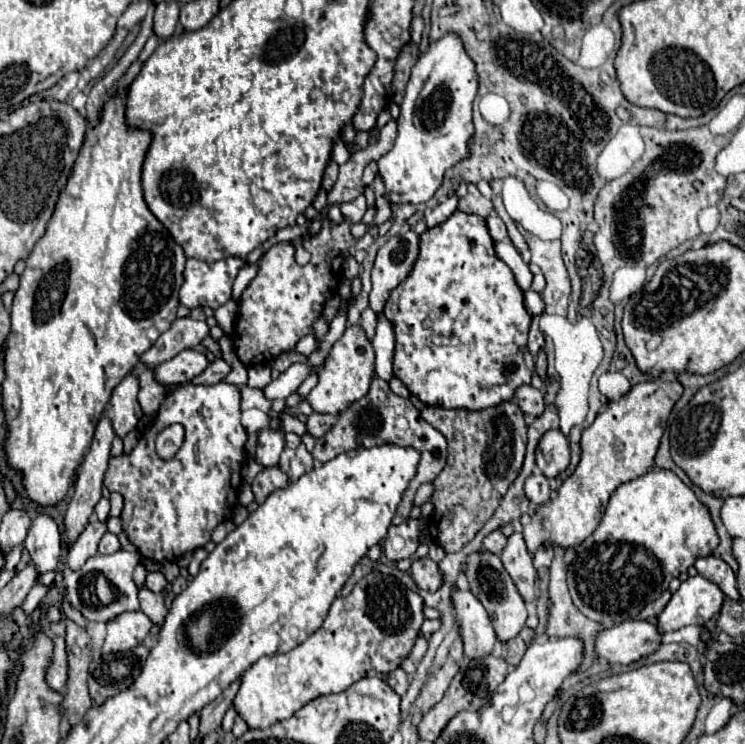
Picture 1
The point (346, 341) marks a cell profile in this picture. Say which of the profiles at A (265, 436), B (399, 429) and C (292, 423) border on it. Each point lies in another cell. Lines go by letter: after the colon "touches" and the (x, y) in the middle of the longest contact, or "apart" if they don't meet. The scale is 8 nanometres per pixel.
A: apart
B: touches (360, 398)
C: apart

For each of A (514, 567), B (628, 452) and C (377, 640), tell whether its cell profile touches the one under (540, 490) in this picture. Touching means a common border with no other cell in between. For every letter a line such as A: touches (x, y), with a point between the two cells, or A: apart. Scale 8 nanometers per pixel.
A: apart
B: touches (544, 503)
C: apart

